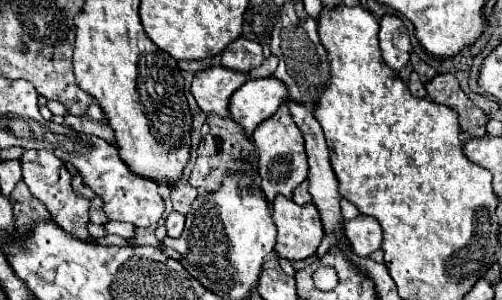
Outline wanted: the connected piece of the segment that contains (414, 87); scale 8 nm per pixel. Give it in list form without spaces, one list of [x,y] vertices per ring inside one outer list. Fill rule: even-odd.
[[[411,72],[407,86],[409,86],[409,92],[411,92],[413,96],[417,96],[417,98],[425,98],[425,96],[427,96],[427,92],[425,92],[425,88],[423,88],[423,82],[419,80],[419,74],[417,74],[417,72]]]

